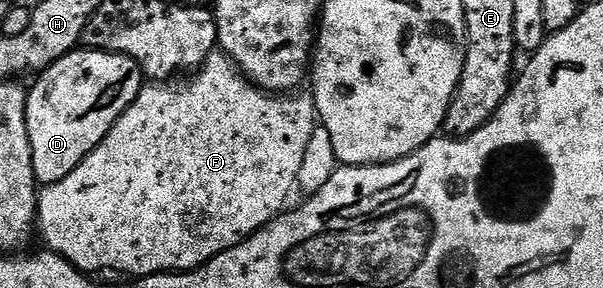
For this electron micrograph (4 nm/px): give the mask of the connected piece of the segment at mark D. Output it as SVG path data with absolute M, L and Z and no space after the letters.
M73 50L35 77L36 85L28 88L26 134L30 134L30 154L34 158L37 185L53 184L70 174L106 138L118 118L138 98L146 77L129 56L113 52Z

